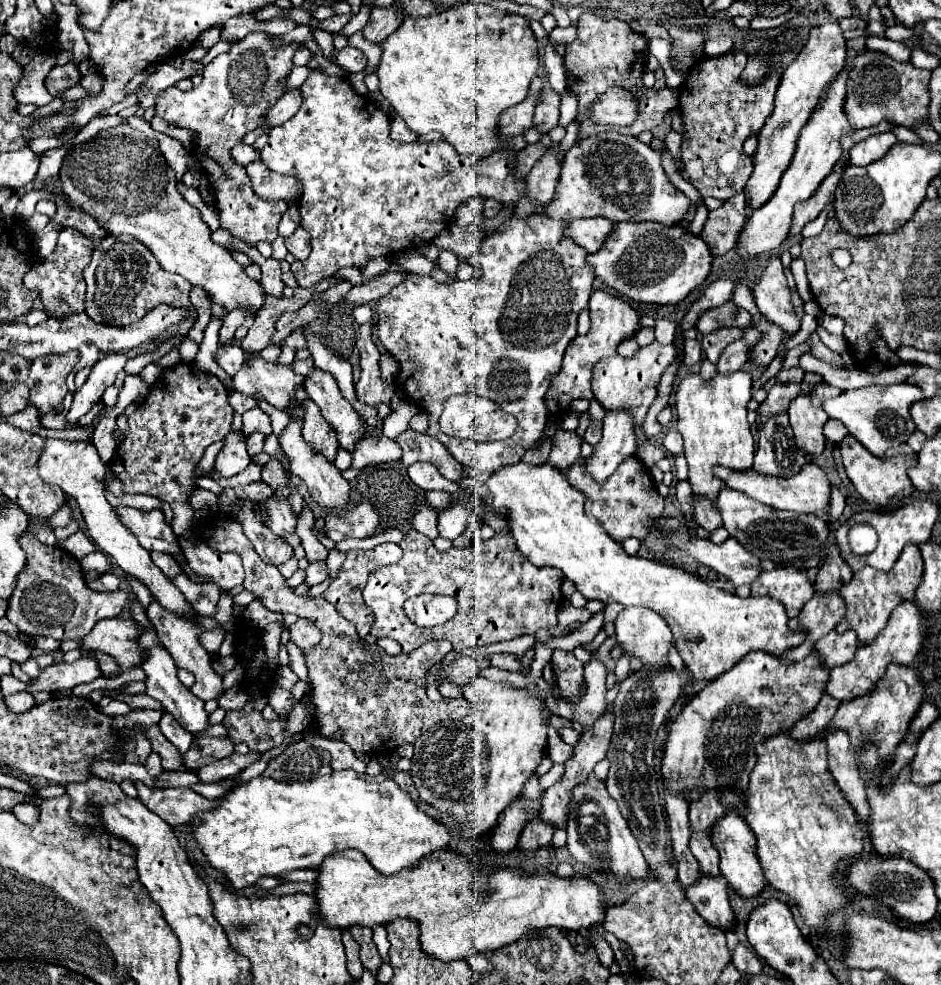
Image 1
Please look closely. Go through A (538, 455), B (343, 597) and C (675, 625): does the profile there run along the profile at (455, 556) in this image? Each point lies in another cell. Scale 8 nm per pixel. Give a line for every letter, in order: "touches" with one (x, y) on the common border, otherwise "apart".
A: apart
B: touches (366, 583)
C: touches (518, 549)

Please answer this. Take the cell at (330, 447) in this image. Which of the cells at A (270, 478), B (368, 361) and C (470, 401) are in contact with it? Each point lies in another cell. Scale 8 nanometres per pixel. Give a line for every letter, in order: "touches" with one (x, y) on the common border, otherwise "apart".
A: apart
B: apart
C: apart

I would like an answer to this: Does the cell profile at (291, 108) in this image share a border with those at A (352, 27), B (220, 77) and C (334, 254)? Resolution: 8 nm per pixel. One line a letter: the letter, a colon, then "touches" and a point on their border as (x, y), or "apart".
A: apart
B: touches (269, 108)
C: touches (295, 112)

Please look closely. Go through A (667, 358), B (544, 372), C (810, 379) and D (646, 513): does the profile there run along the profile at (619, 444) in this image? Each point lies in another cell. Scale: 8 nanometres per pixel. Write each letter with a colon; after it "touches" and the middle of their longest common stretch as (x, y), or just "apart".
A: touches (632, 420)
B: apart
C: apart
D: touches (609, 476)

